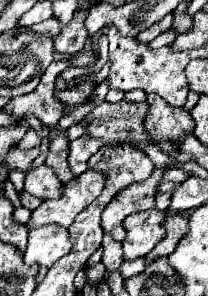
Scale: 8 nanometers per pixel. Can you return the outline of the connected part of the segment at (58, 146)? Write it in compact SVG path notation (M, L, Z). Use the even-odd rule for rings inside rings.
M62 131L62 133L58 133L56 137L52 137L50 140L48 157L46 157L46 165L50 165L50 167L56 171L58 179L60 179L62 183L74 179L72 171L68 169L66 157L68 157L68 139L66 139L66 131Z

